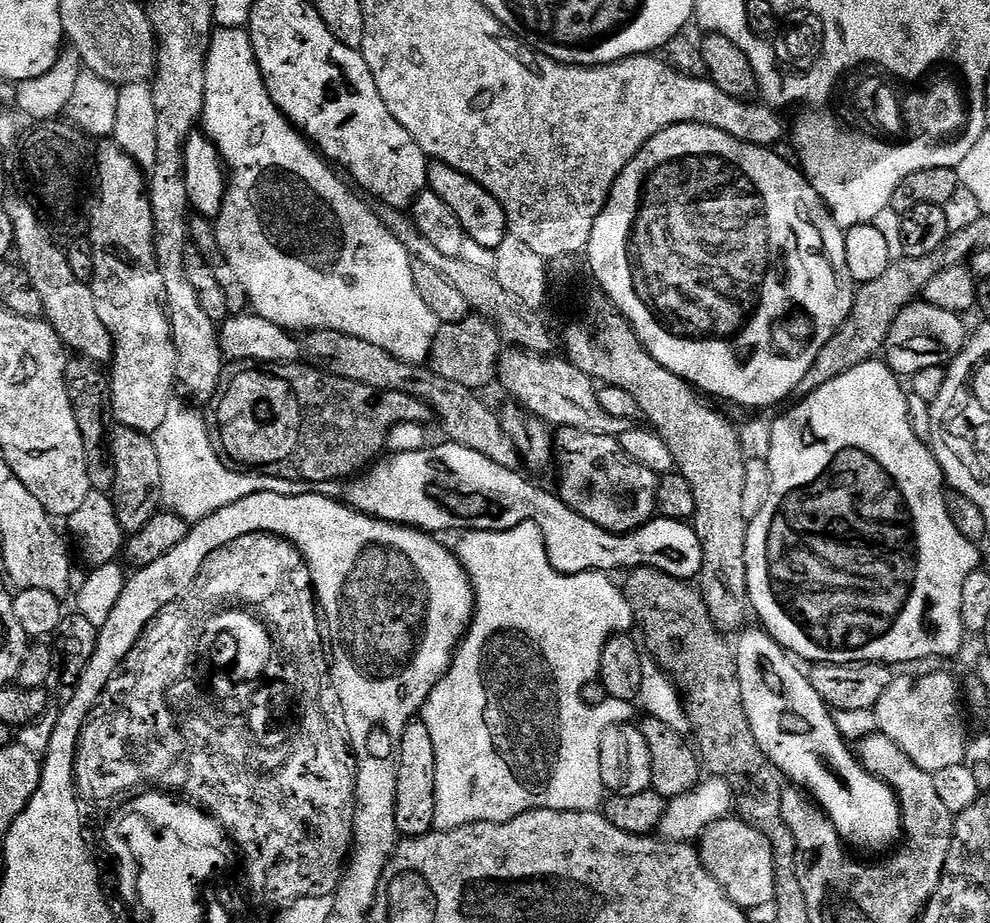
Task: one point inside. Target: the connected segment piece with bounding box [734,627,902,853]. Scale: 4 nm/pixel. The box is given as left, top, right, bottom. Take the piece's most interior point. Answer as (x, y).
(798, 733)

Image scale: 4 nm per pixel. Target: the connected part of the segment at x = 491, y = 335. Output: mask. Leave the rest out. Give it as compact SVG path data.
M469 314L462 322L440 324L432 343L430 365L448 384L466 386L473 390L484 390L488 383L496 380L496 367L500 361L502 341L500 331L481 316Z

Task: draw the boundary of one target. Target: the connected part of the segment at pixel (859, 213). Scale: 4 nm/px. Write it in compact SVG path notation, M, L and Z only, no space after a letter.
M824 132L824 140L816 136L816 140L808 140L808 144L804 144L804 140L794 140L794 144L799 149L799 167L819 191L836 225L847 230L861 222L872 222L886 239L892 259L903 256L901 213L888 205L892 203L894 190L898 190L900 183L910 178L910 174L936 168L928 162L928 156L917 149L897 150L885 143L869 142L854 133L840 136L840 140L828 140L828 132Z

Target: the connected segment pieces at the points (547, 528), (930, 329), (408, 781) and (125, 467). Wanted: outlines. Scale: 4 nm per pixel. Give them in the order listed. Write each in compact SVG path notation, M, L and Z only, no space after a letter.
M443 443L437 448L429 446L414 454L393 452L377 459L363 474L347 481L348 489L342 495L343 503L364 516L373 516L376 520L385 520L391 524L402 524L406 528L419 528L421 532L429 534L452 532L455 528L474 532L501 532L519 524L536 524L544 539L550 566L567 576L583 572L616 574L619 568L653 568L662 574L670 574L670 578L685 582L695 581L699 577L702 570L702 542L691 523L657 515L632 532L602 530L602 526L594 526L594 522L582 518L582 514L566 506L555 491L547 492L531 484L523 476L523 471L498 466L498 462L490 462L490 458L478 454L478 450L470 450L461 444Z
M913 302L902 310L898 321L898 336L900 332L900 344L889 343L886 348L886 363L897 376L911 378L918 370L930 370L930 366L944 368L955 360L957 354L964 349L970 335L969 329L964 329L964 324L959 315L946 310L938 310L934 306L923 302Z
M413 718L406 726L406 730L402 730L396 754L396 831L401 837L427 836L433 831L432 823L436 813L435 769L434 741L430 738L430 730L426 730L426 722L422 718Z
M121 426L114 428L113 432L111 429L110 439L106 444L116 471L116 481L110 495L120 529L131 534L142 530L142 526L146 526L146 522L150 522L150 518L154 518L154 514L161 511L162 466L158 466L156 441L151 435Z

